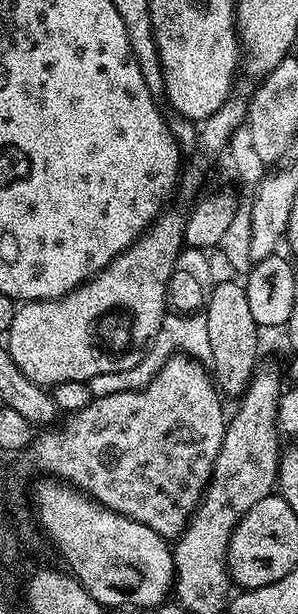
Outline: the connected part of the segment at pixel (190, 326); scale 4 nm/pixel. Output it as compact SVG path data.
M175 311L165 314L162 325L155 335L154 343L148 348L141 363L126 371L106 372L86 381L92 398L105 398L106 395L120 394L122 391L140 390L148 386L154 377L175 353L185 353L201 363L211 360L210 335L207 332L207 322L202 313L179 314Z

